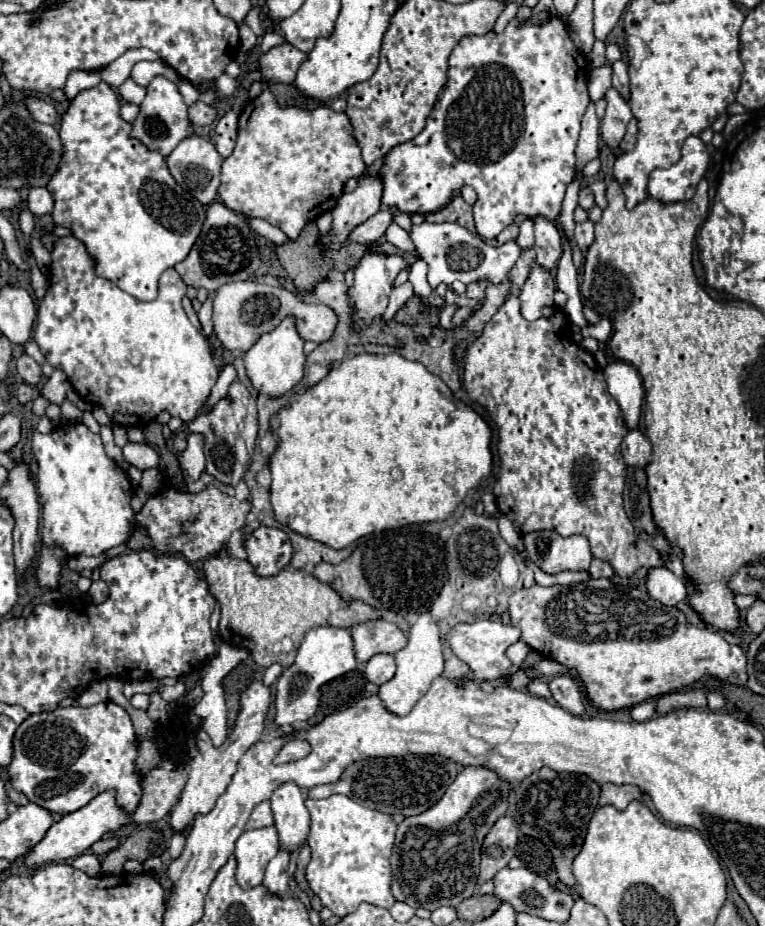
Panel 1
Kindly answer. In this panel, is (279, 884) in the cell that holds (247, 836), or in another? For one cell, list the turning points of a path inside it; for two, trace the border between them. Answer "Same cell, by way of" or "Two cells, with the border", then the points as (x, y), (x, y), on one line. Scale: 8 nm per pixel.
Two cells, with the border (262, 884), (265, 877), (266, 867), (268, 866), (268, 863), (270, 863), (270, 861), (278, 854), (280, 848)

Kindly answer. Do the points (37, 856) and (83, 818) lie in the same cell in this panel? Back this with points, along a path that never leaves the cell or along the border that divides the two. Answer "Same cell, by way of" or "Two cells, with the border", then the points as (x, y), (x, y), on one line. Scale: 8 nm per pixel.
Same cell, by way of (71, 833)

